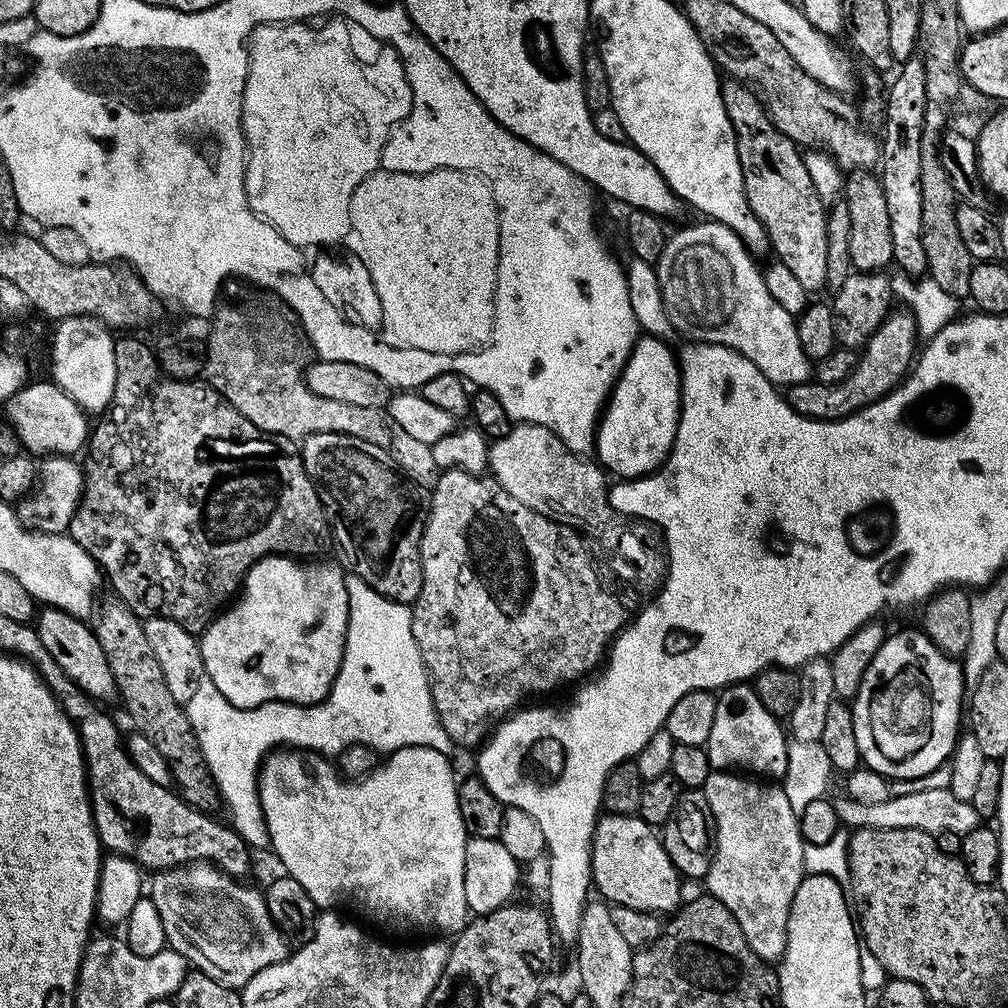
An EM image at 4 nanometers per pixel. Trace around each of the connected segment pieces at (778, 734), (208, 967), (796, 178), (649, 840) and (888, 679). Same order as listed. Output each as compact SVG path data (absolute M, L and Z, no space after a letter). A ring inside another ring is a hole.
M748 682L729 684L719 689L716 705L718 710L714 713L714 726L706 745L713 769L743 770L760 778L784 777L789 737L785 725L762 706L755 687Z
M206 860L162 868L153 876L150 898L160 915L167 947L182 954L195 971L205 972L222 986L240 990L258 970L266 970L266 966L289 956L285 933L272 921L259 887L251 888L244 884L248 882L241 882Z
M725 79L720 85L722 102L726 106L726 114L732 123L732 129L736 135L736 149L738 150L738 162L742 166L742 178L744 179L744 193L748 209L758 218L758 222L764 227L764 235L767 243L772 243L776 251L775 259L785 264L794 278L802 282L802 286L808 293L816 294L826 284L826 248L827 248L827 215L826 201L814 190L814 181L806 170L804 152L768 117L764 104L759 95L753 89L743 85L738 80Z
M604 814L597 819L592 835L592 883L609 905L621 904L632 910L672 914L682 904L682 877L670 862L663 839L653 825L636 814Z
M923 630L885 635L884 644L874 654L874 662L870 662L851 705L863 767L892 780L917 780L945 767L962 735L960 716L962 720L966 712L966 685L961 661L934 646Z

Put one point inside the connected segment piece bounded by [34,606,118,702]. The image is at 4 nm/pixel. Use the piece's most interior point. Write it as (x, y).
(72, 642)

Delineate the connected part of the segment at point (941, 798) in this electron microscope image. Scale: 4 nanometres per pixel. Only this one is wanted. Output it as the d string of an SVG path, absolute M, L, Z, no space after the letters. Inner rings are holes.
M931 787L930 790L907 792L904 795L891 795L886 802L862 803L842 796L835 801L835 813L843 827L850 830L870 829L918 829L936 835L942 832L964 835L979 827L980 819L970 801L955 798L948 788Z

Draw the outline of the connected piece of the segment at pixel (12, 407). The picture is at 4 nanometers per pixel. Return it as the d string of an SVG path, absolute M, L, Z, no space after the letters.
M44 378L37 384L28 382L2 404L8 415L7 423L22 445L23 451L44 458L49 454L72 456L83 449L90 439L89 417L84 409L64 393L51 379Z

